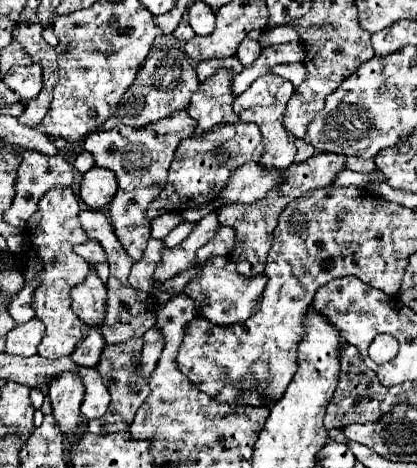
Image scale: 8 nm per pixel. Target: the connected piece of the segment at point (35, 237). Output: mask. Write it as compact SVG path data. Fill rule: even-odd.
M51 189L41 199L39 211L27 223L29 247L35 249L39 257L43 257L43 271L39 273L43 281L35 289L33 309L37 313L37 319L41 319L47 327L47 333L39 345L39 355L47 359L71 355L73 349L83 339L83 333L81 333L83 323L73 313L71 295L69 295L73 285L79 285L81 281L85 281L89 273L89 265L73 251L75 243L83 243L87 239L79 223L79 211L81 211L81 205L71 189Z

